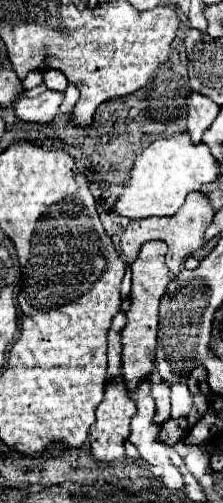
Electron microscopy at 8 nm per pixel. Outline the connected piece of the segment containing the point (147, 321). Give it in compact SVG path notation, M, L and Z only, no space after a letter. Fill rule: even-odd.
M147 241L141 247L141 253L131 267L133 271L133 287L129 293L131 307L127 313L127 323L121 329L121 345L123 345L121 377L129 389L129 395L133 393L133 389L137 389L137 381L141 381L141 377L151 379L151 375L155 373L153 359L155 359L155 343L157 343L159 301L169 285L169 269L165 265L165 253L167 253L167 245L163 241Z

